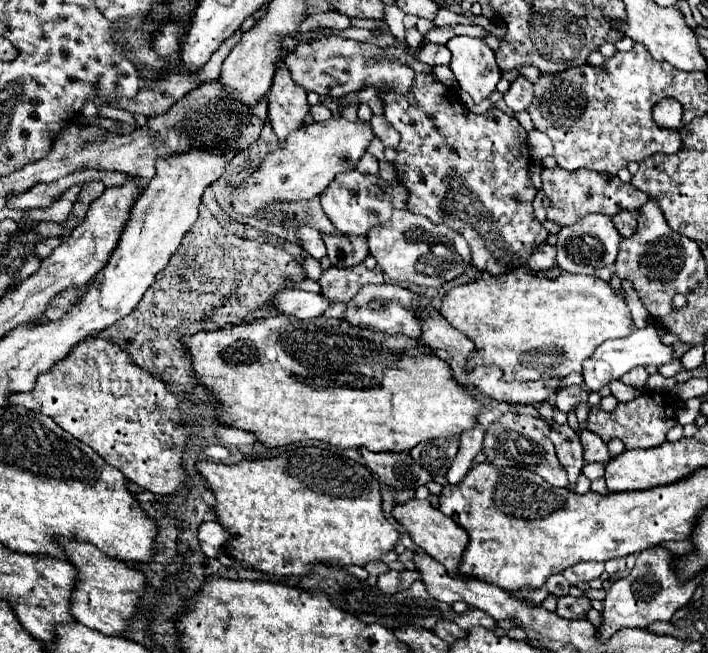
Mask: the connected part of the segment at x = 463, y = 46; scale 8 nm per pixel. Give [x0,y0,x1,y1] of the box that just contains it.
[445,36,501,102]

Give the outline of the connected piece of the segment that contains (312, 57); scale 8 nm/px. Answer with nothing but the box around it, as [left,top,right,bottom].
[285,36,415,102]

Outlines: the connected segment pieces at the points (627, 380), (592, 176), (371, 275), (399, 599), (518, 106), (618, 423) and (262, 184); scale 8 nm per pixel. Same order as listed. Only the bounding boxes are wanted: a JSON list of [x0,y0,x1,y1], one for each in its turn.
[[619,366,647,390],[541,166,649,226],[317,262,385,302],[301,564,497,632],[503,76,533,112],[587,392,677,450],[231,116,373,216]]

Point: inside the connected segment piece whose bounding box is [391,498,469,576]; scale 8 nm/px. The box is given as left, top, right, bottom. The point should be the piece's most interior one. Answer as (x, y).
(437, 534)

